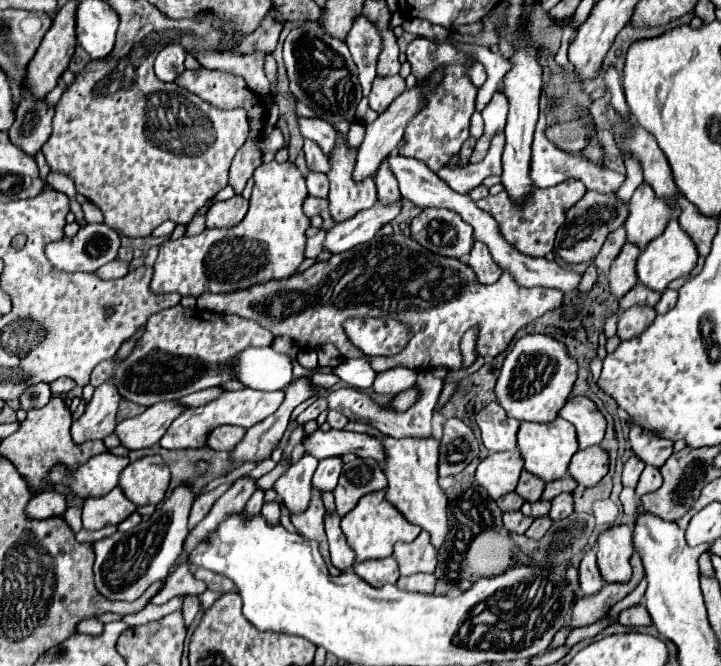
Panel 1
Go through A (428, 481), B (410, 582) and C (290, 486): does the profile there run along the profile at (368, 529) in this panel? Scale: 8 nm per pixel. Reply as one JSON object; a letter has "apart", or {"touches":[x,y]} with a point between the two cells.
{"A":{"touches":[400,511]},"B":"apart","C":"apart"}

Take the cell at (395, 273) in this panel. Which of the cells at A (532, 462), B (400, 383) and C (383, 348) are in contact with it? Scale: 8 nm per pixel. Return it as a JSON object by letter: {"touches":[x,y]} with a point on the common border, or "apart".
{"A":"apart","B":{"touches":[398,366]},"C":{"touches":[381,318]}}

